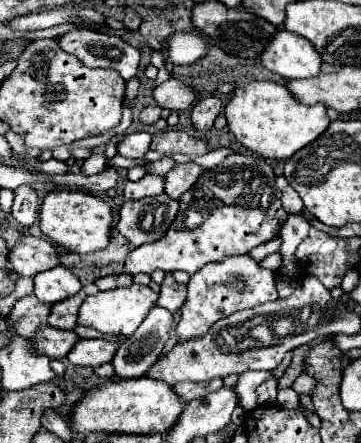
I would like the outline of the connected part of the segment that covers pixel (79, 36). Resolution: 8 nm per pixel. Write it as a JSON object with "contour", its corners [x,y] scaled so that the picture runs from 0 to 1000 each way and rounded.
{"contour":[[[213,65],[163,84],[163,102],[241,151],[319,156],[346,183],[380,169],[385,115],[335,84],[307,84],[252,65]]]}

